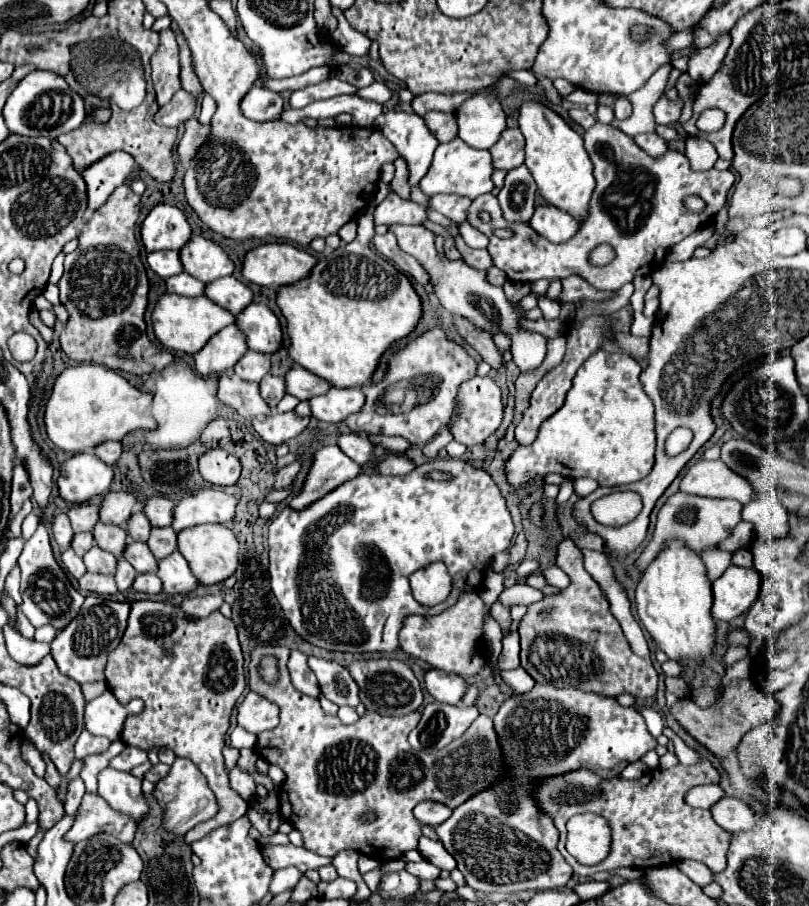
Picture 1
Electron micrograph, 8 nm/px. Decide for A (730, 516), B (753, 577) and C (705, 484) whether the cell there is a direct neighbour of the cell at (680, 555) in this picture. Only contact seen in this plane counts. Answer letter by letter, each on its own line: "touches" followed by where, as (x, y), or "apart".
A: touches (667, 543)
B: touches (711, 602)
C: apart

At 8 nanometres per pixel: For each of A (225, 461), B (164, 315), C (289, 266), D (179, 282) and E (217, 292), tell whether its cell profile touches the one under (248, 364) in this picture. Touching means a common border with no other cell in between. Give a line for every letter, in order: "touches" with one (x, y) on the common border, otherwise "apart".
A: apart
B: apart
C: apart
D: apart
E: apart

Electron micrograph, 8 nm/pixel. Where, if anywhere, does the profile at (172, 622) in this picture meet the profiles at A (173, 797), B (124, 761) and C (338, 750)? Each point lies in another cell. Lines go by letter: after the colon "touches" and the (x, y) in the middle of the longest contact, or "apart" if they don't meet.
A: touches (208, 786)
B: touches (137, 747)
C: touches (246, 677)

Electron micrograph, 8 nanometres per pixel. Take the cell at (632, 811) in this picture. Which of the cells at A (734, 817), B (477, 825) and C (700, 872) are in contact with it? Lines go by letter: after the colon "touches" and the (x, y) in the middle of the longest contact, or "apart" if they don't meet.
A: touches (717, 823)
B: touches (555, 827)
C: touches (698, 861)

